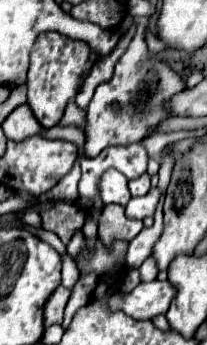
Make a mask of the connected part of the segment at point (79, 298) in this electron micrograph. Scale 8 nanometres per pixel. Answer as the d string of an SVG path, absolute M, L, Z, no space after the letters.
M84 275L84 277L80 277L80 281L74 285L72 295L70 295L70 299L68 299L68 305L66 305L66 311L64 311L64 329L68 327L74 311L80 309L82 305L86 305L86 301L88 301L92 289L94 289L94 281L96 281L94 275Z

